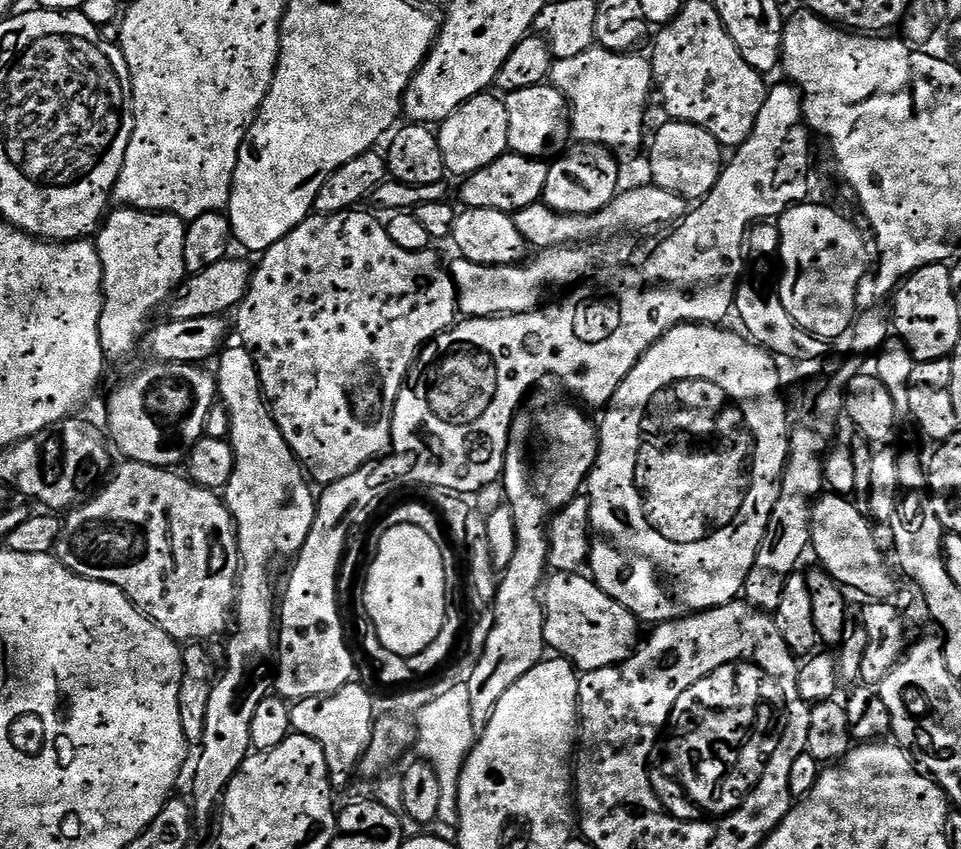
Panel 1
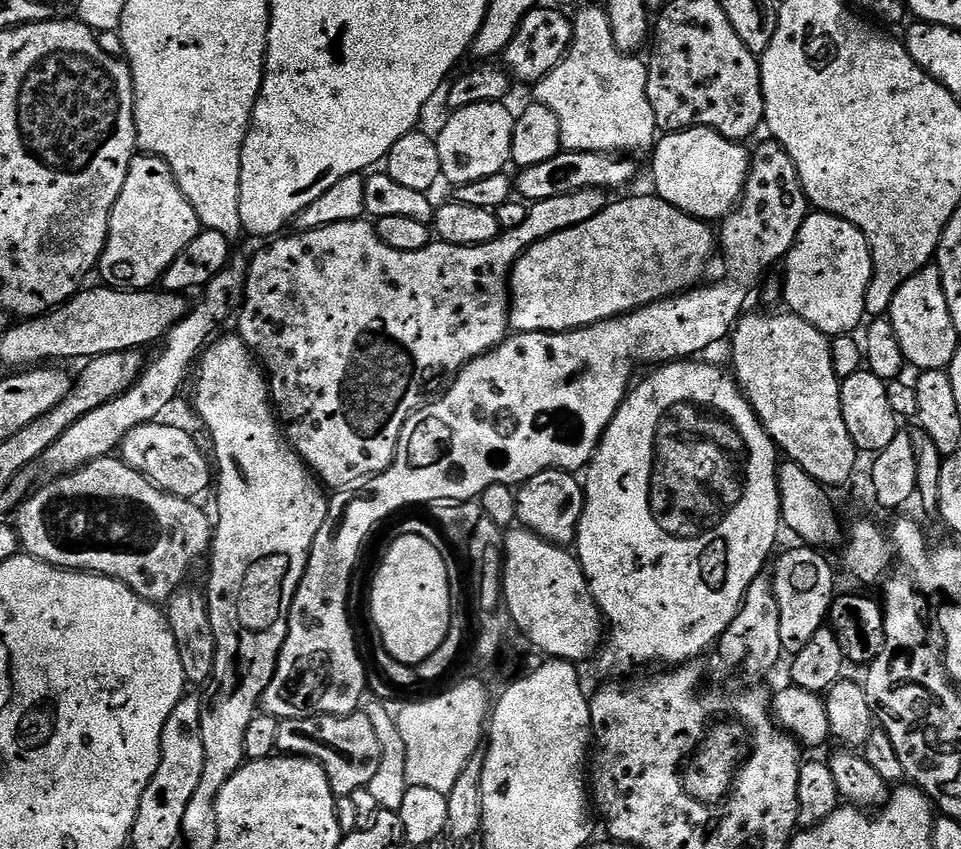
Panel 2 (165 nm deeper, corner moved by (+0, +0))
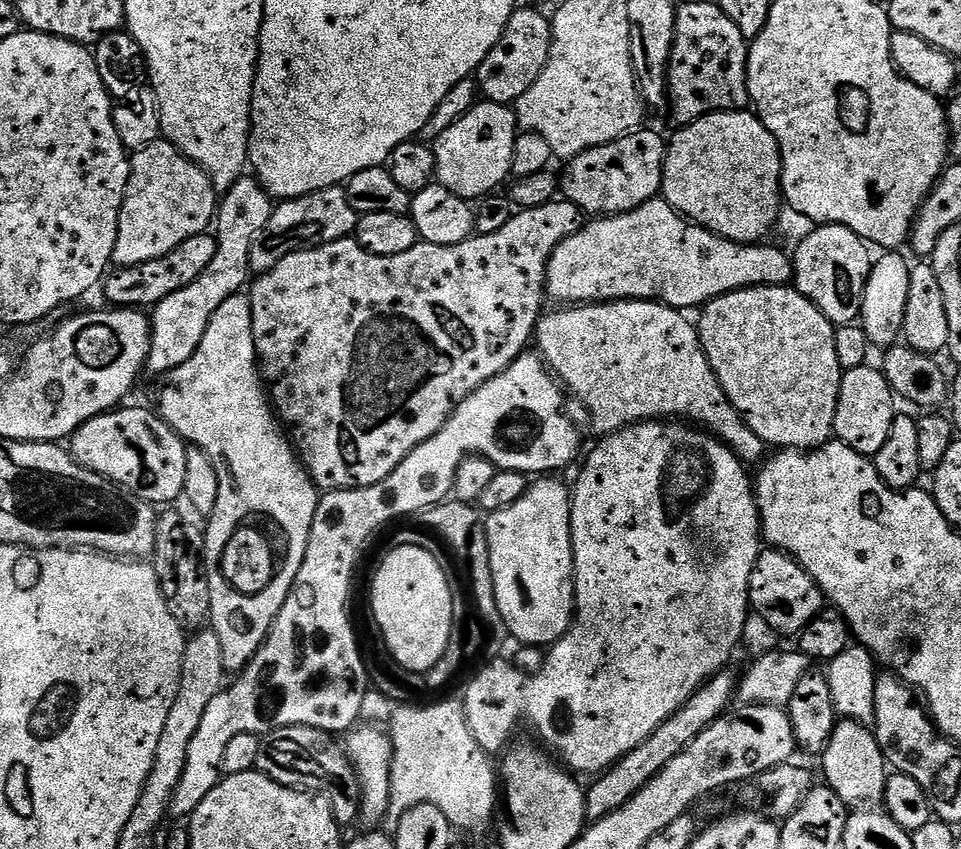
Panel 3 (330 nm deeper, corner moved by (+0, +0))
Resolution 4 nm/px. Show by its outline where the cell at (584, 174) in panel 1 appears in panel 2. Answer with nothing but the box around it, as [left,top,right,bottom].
[238,188,610,490]

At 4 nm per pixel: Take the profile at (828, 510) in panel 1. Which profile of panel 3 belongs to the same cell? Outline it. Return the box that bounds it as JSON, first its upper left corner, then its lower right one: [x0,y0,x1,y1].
[534,300,765,466]

